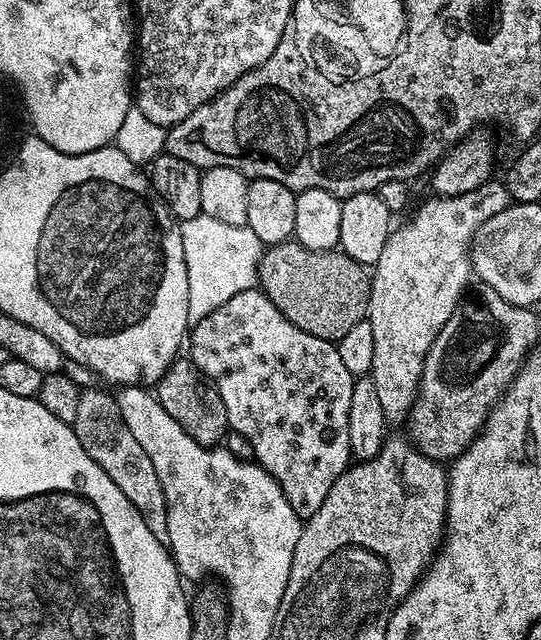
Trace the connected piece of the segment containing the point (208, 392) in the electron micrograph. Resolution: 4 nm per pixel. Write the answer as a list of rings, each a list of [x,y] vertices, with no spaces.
[[[184,356],[175,359],[161,380],[156,383],[154,393],[160,404],[167,409],[168,416],[172,416],[172,420],[176,420],[197,443],[218,446],[229,433],[227,409],[224,408],[223,398],[195,368],[191,359]]]

